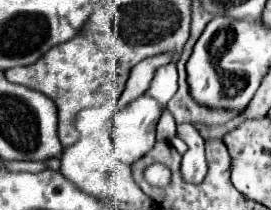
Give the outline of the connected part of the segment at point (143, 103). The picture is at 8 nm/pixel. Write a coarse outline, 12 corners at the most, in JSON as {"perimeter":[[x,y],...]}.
{"perimeter":[[147,94],[117,112],[111,138],[121,162],[153,148],[163,106]]}

